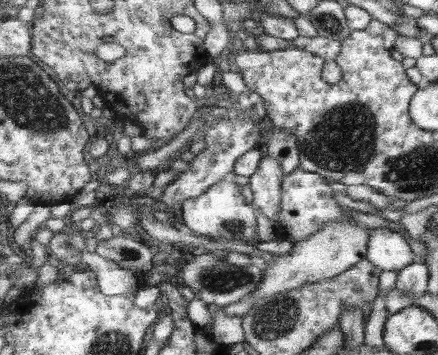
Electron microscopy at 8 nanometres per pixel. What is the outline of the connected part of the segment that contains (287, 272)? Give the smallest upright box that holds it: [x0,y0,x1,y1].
[223,219,370,317]

